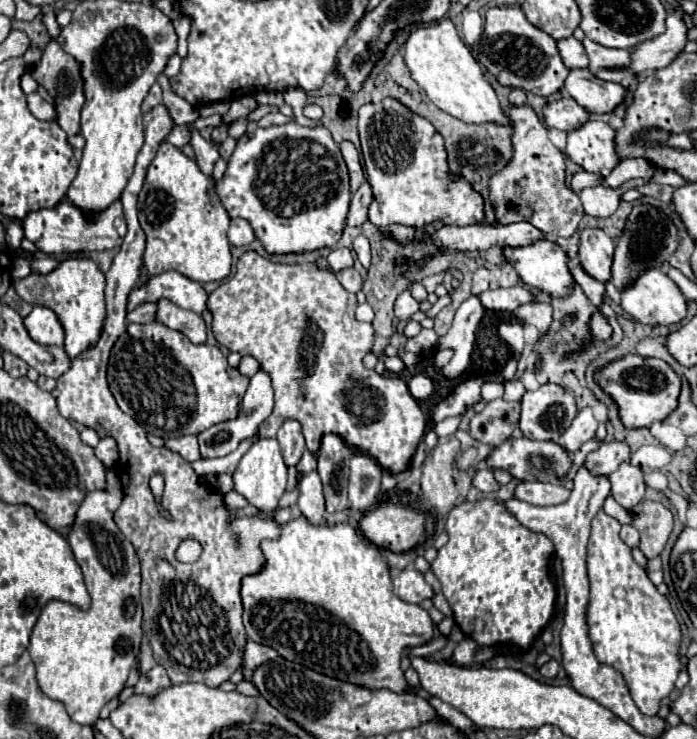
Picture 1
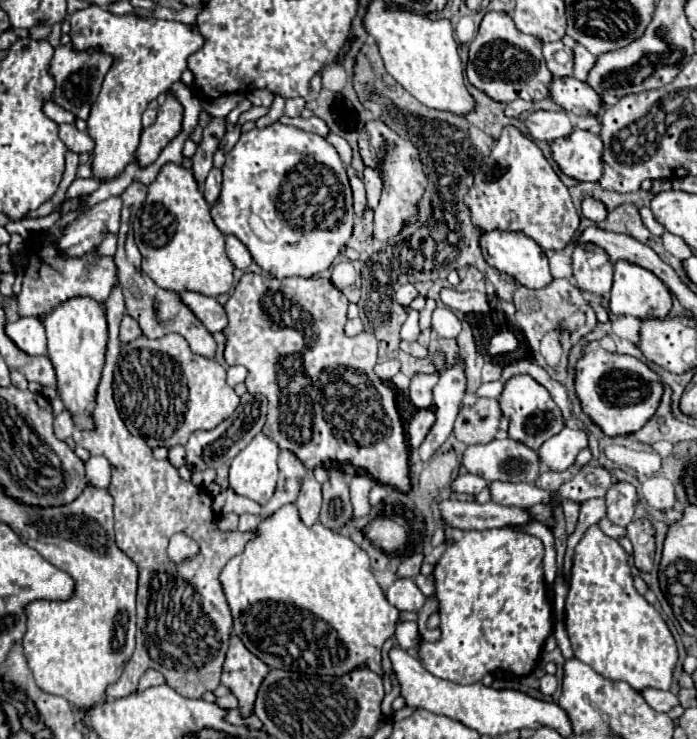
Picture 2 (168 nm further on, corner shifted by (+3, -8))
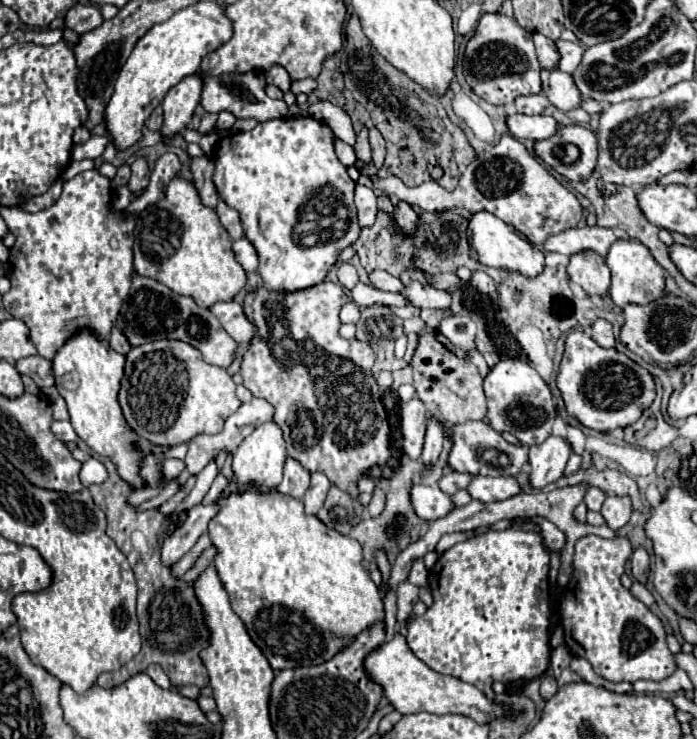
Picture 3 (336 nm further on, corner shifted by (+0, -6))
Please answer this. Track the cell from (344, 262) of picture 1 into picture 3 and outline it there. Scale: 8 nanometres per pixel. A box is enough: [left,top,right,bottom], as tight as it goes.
[337,263,359,289]

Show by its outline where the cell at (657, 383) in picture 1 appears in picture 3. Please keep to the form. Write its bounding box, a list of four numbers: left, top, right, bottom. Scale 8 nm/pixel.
[557,331,655,431]

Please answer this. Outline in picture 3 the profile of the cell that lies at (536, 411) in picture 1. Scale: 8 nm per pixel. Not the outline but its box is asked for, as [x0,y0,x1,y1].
[483,357,557,447]

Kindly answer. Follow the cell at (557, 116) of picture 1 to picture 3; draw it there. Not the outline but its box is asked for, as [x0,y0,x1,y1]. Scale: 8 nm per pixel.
[507,113,557,139]

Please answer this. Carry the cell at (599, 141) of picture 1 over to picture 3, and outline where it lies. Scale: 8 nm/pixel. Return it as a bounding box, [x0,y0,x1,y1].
[535,125,597,181]

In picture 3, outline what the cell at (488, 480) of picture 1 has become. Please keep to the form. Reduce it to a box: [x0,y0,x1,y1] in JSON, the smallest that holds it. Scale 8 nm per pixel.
[439,471,471,495]

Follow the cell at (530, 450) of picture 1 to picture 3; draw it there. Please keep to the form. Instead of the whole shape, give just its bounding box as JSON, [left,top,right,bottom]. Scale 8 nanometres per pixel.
[447,421,527,475]

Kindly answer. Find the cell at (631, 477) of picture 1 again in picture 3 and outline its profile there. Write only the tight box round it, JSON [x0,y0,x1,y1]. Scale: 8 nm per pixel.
[603,495,631,529]

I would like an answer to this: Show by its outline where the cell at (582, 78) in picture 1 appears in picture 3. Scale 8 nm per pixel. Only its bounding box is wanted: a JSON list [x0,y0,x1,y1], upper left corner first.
[541,69,581,111]

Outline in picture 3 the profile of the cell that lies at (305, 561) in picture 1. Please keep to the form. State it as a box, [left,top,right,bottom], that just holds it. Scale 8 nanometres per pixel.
[209,483,383,669]

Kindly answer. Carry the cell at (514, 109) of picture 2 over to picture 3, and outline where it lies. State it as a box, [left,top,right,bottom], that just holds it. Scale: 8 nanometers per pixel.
[515,93,549,115]

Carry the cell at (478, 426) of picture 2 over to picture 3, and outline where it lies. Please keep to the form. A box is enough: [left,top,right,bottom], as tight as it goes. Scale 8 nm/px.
[411,331,487,423]

